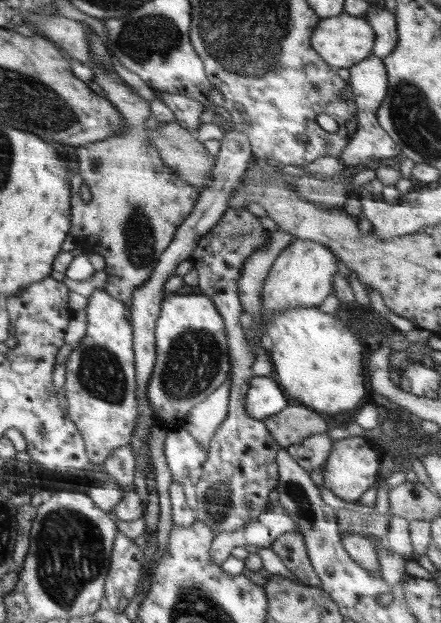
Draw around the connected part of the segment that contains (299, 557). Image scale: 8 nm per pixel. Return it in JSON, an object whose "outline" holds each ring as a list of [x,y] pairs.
{"outline":[[[294,531],[283,533],[269,547],[280,557],[284,567],[301,579],[302,584],[321,587],[321,578],[313,570],[303,534]]]}

